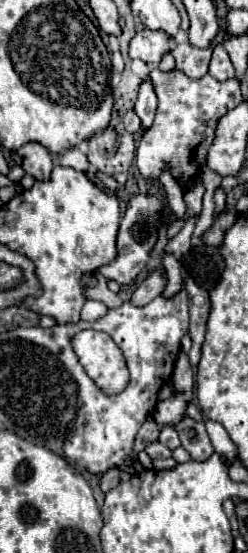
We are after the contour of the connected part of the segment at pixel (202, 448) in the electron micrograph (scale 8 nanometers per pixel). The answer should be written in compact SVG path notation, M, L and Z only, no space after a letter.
M184 417L174 427L178 429L182 447L190 453L190 457L194 461L206 461L206 459L210 459L210 455L214 453L214 447L212 447L212 443L208 439L204 421L194 421L190 417Z

